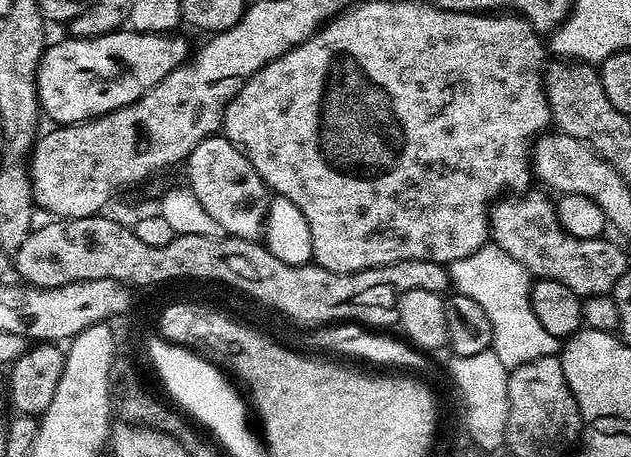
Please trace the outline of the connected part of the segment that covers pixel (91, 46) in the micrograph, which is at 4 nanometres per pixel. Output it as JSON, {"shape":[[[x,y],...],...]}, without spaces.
{"shape":[[[118,30],[108,32],[106,36],[96,36],[90,40],[64,38],[58,44],[50,43],[41,55],[37,70],[37,103],[41,111],[49,116],[57,126],[66,124],[83,124],[94,120],[97,116],[106,116],[109,112],[119,110],[131,102],[138,100],[147,90],[151,90],[171,70],[184,64],[190,55],[191,47],[178,34],[162,34],[159,32],[139,32],[134,30]]]}

